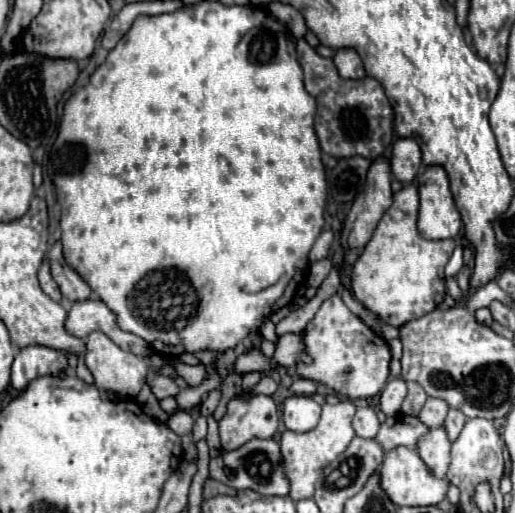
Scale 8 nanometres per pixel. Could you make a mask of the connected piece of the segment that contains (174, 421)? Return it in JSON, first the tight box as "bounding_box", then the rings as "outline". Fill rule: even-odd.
{"bounding_box":[167,411,193,435],"outline":[[[175,411],[175,413],[171,413],[169,415],[169,419],[167,419],[167,427],[171,429],[171,431],[175,431],[177,435],[185,435],[185,433],[191,433],[191,429],[193,429],[193,419],[191,419],[191,415],[187,413],[187,411]]]}

